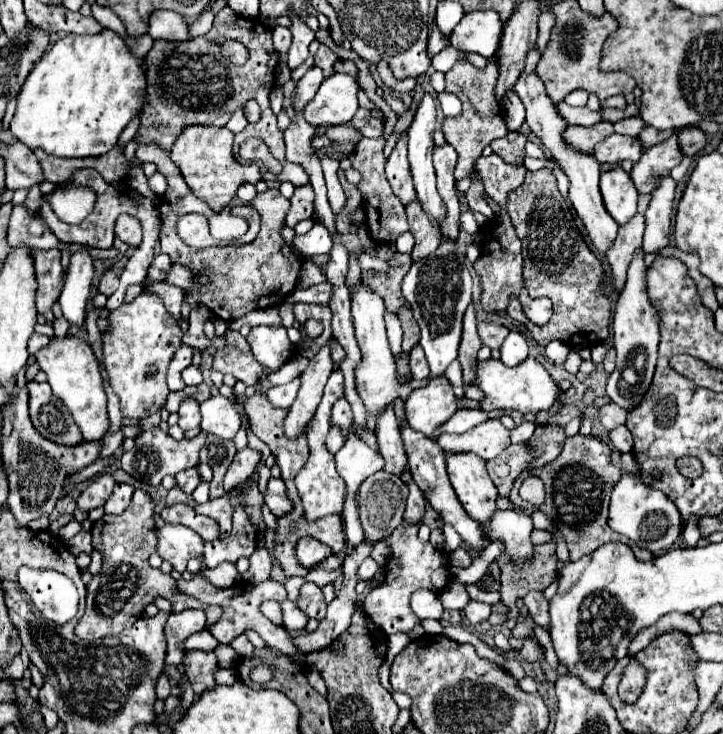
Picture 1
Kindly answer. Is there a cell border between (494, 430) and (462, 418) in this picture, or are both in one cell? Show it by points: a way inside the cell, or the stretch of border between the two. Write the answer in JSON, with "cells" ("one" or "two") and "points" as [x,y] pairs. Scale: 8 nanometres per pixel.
{"cells":"two","points":[[436,437],[442,433],[466,433],[472,427],[485,423],[491,418],[498,417]]}

